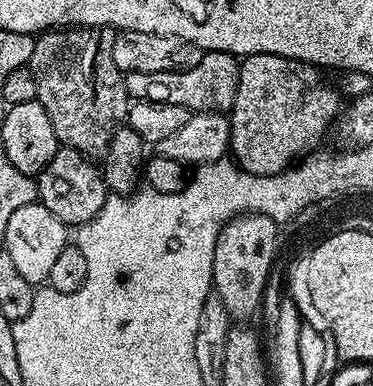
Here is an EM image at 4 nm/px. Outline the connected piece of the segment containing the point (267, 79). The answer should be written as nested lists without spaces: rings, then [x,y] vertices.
[[[258,53],[240,60],[237,99],[229,111],[231,122],[229,153],[241,168],[253,175],[277,175],[292,168],[300,159],[306,158],[312,151],[320,148],[319,140],[326,135],[330,125],[332,128],[336,124],[341,112],[339,89],[332,82],[330,85],[329,82],[323,81],[322,75],[324,76],[314,65],[281,55]]]

